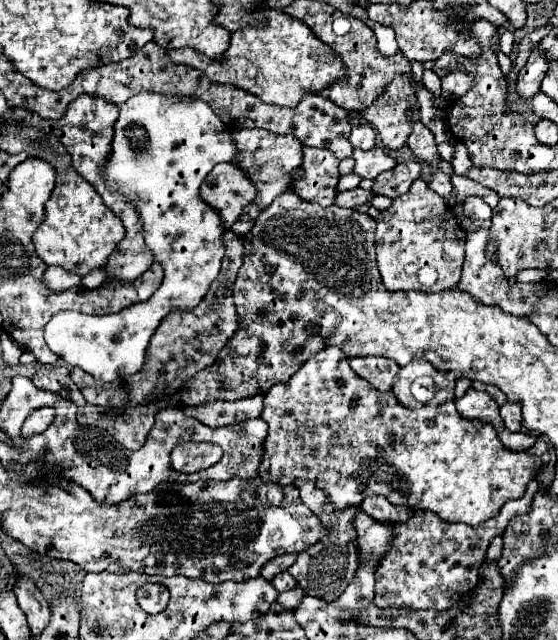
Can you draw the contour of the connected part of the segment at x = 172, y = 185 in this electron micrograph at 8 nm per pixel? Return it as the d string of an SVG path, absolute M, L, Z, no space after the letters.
M139 93L125 101L119 109L119 117L113 127L111 151L103 163L103 181L109 191L119 193L127 199L129 205L139 213L145 245L155 257L155 263L163 267L163 283L161 287L143 303L129 305L121 309L117 315L87 315L76 311L61 311L45 325L45 341L65 363L81 367L91 373L99 381L115 381L121 375L133 375L141 369L147 345L159 327L161 319L173 309L193 309L203 295L207 293L211 281L217 277L221 269L221 259L225 253L223 233L225 225L219 213L209 207L201 195L199 185L221 161L231 163L239 155L239 149L231 137L231 129L219 121L213 109L195 97L179 97L179 95L161 95L161 93Z

